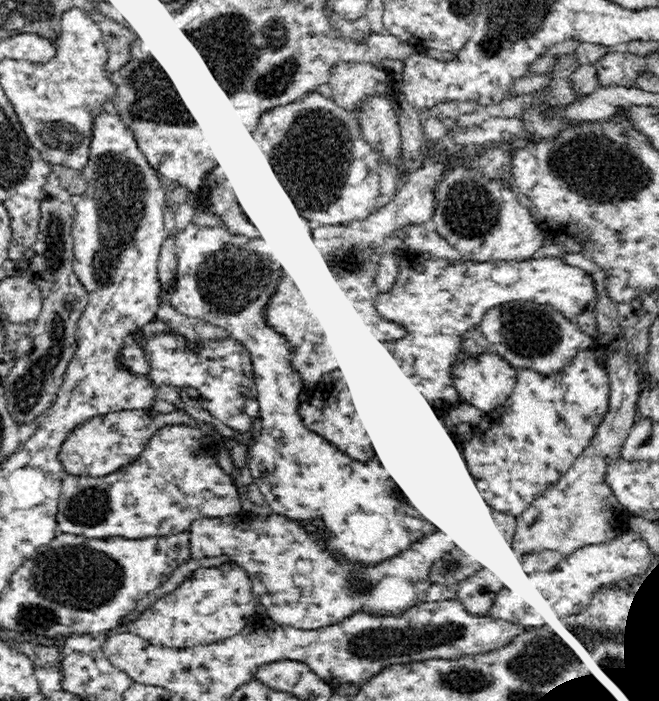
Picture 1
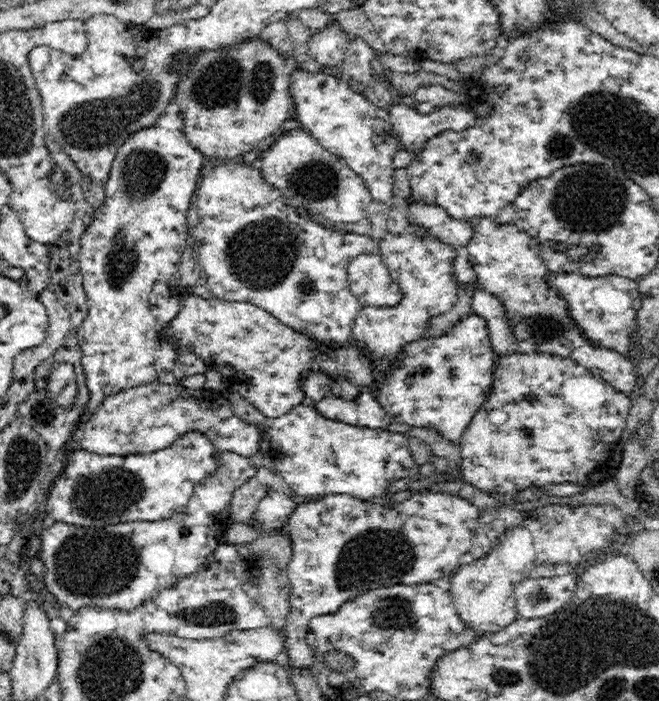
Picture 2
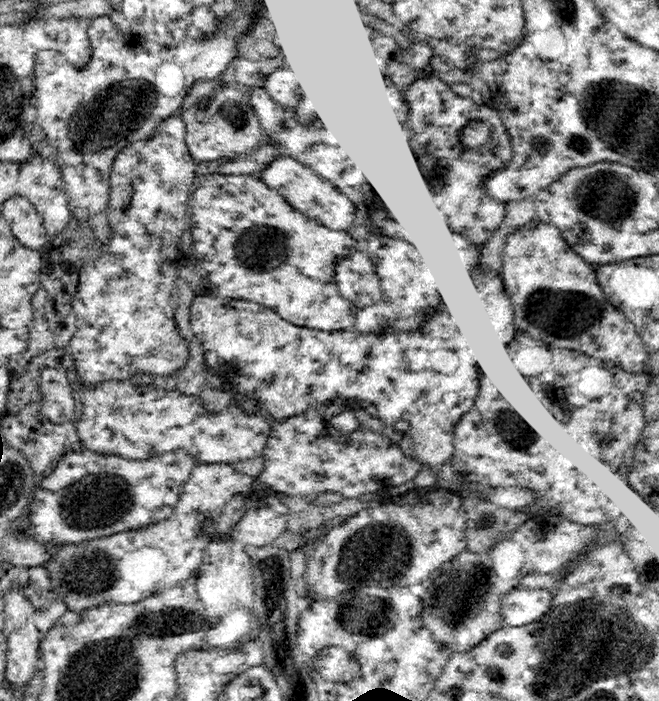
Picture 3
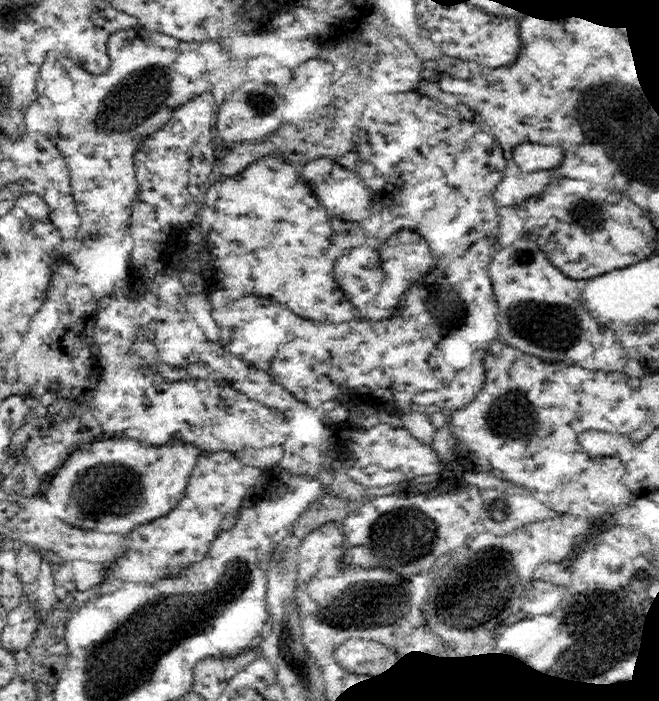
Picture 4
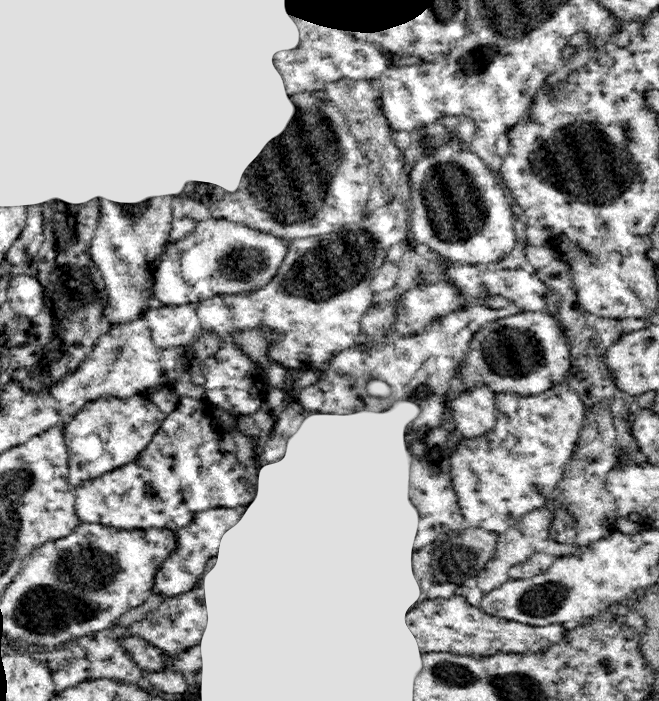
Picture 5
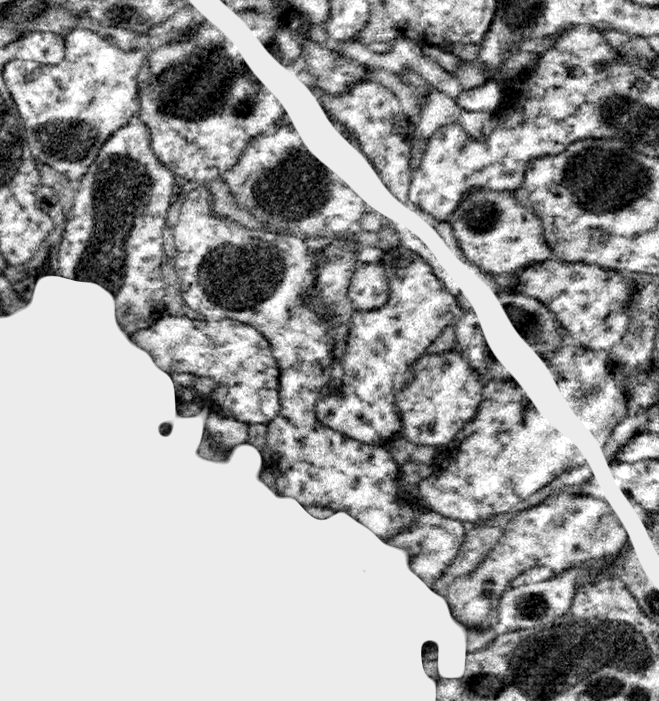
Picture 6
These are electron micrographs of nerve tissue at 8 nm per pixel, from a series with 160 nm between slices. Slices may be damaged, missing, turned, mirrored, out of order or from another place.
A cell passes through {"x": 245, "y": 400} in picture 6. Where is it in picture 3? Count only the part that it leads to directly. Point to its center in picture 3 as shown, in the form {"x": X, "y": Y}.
{"x": 418, "y": 381}

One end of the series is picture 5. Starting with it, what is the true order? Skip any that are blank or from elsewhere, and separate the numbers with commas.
5, 1, 6, 2, 3, 4

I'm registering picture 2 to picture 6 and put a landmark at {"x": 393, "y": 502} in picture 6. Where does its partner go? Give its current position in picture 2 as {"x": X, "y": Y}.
{"x": 411, "y": 487}

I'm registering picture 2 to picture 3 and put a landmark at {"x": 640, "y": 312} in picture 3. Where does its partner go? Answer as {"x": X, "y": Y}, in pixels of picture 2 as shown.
{"x": 620, "y": 325}

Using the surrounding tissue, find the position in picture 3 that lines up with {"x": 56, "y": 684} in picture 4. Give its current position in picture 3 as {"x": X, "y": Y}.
{"x": 38, "y": 696}

